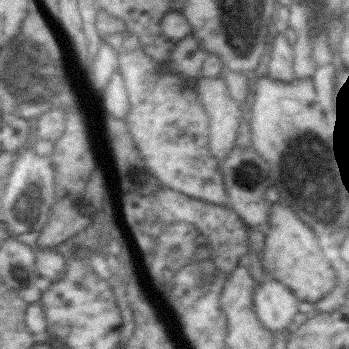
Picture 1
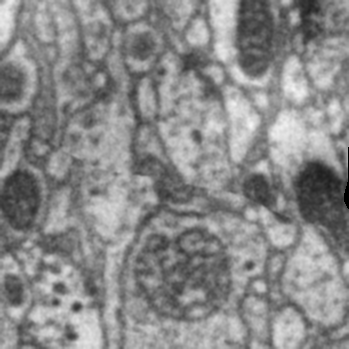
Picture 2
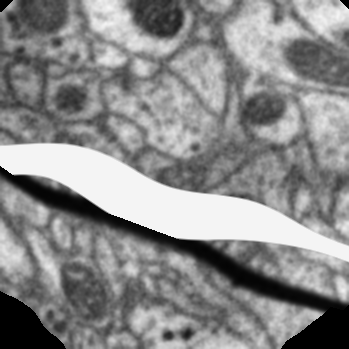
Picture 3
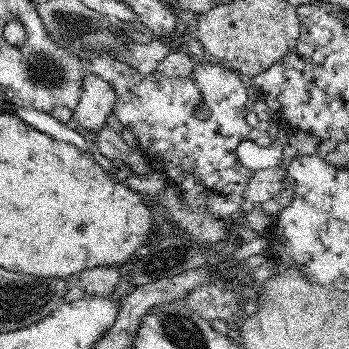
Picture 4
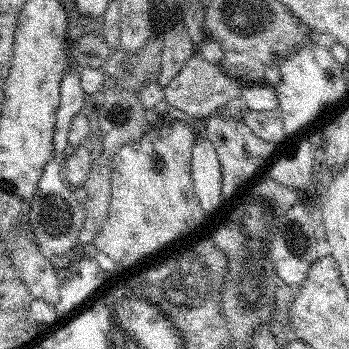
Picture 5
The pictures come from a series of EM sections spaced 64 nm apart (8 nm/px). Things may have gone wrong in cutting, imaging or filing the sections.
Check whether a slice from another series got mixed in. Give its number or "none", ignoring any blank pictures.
4

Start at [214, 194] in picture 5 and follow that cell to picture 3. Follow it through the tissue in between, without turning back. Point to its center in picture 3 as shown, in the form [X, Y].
[128, 134]

